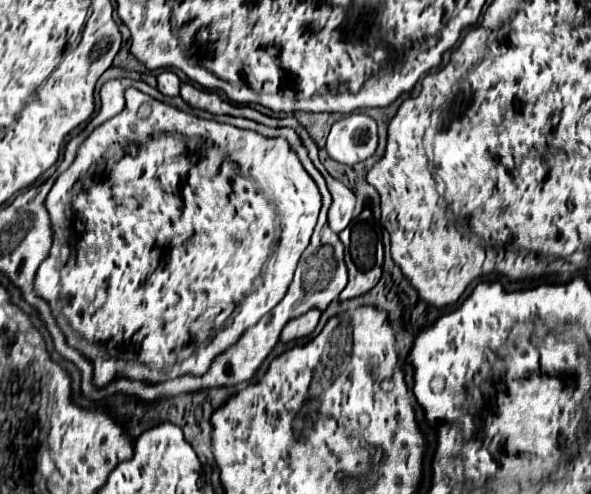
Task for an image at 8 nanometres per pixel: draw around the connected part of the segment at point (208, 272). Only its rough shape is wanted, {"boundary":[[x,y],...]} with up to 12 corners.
{"boundary":[[128,88],[34,276],[92,384],[204,374],[322,206],[284,138]]}

